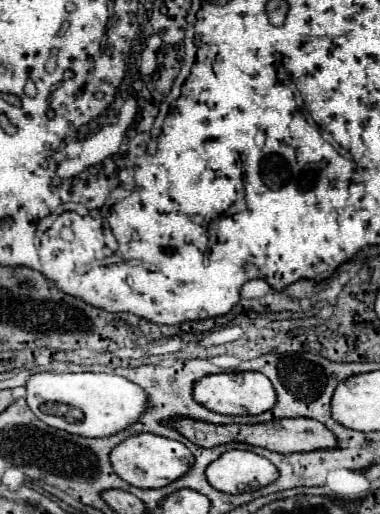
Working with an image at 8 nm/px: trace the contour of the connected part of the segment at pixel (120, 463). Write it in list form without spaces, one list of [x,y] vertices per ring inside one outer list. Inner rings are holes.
[[[136,433],[136,435],[126,437],[124,441],[120,441],[120,445],[112,449],[110,463],[114,467],[114,473],[126,483],[140,489],[156,489],[182,477],[194,463],[194,457],[190,449],[178,441],[166,439],[154,433]]]

